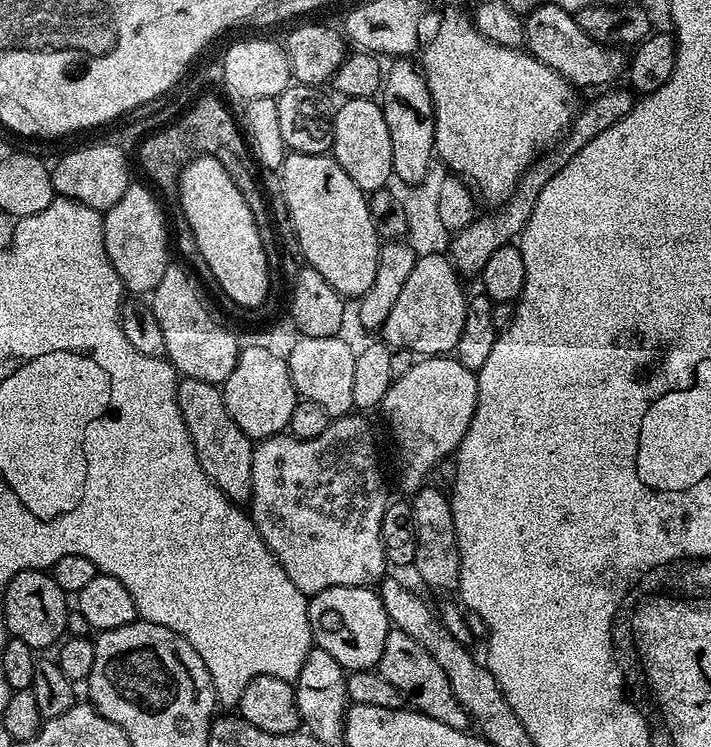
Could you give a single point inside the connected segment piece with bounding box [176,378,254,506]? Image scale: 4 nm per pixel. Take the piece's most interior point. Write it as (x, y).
(225, 454)

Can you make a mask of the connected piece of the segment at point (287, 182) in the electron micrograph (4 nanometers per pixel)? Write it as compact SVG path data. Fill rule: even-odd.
M288 152L284 158L284 165L278 170L280 192L285 208L288 209L288 220L296 231L296 240L300 243L300 252L305 256L307 267L318 270L339 296L345 298L359 298L370 290L370 282L374 282L374 270L378 266L381 238L376 235L374 224L371 221L368 209L369 197L338 166L331 155L315 156L301 152Z

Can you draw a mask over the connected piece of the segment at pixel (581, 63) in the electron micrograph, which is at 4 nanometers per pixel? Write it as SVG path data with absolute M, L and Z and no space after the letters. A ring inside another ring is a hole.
M542 2L537 8L527 13L524 20L524 38L527 51L550 70L562 74L577 89L596 88L611 85L625 75L626 56L619 47L594 42L576 24L575 15L569 14L565 8L554 6L551 2ZM612 80L612 81L611 81ZM599 84L604 84L600 85Z

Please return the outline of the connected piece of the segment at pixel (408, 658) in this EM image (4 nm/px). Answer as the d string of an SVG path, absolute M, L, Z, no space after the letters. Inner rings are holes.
M399 630L389 631L378 671L381 676L386 678L386 682L390 682L390 686L398 689L407 699L408 696L412 699L411 707L415 711L426 714L451 728L464 730L469 727L470 717L454 698L454 694L450 690L450 682L446 678L442 666L438 666L438 662L434 662L434 658L430 654L426 654L426 650L422 646L418 646L418 642L414 642L414 638L410 638L410 634Z

